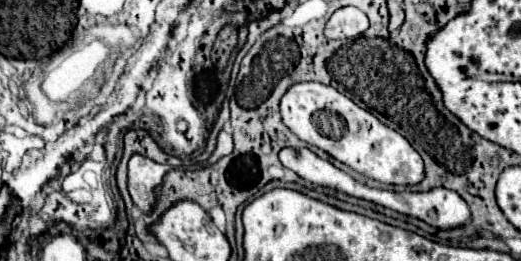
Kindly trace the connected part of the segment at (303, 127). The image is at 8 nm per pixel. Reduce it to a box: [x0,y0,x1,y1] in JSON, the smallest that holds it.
[281,81,423,185]

